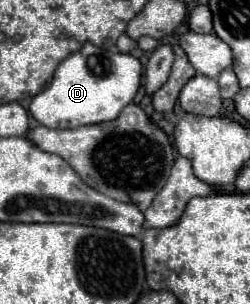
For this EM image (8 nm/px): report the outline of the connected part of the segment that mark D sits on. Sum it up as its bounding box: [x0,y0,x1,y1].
[29,42,141,128]

